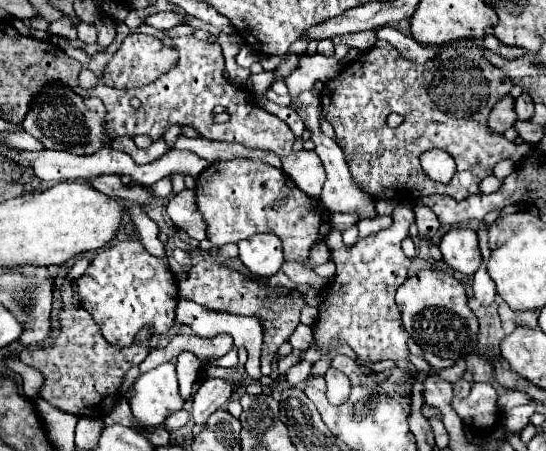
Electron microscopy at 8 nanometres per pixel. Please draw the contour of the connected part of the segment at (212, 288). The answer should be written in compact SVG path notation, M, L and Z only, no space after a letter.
M200 260L194 264L188 272L188 280L178 284L180 296L194 300L196 304L206 306L208 310L228 312L228 314L244 314L244 316L258 316L264 322L264 348L262 348L262 374L270 376L272 372L272 360L276 356L276 350L282 342L290 338L294 328L300 324L300 308L304 306L304 298L296 290L288 288L270 288L262 286L260 282L254 282L246 276L242 276L236 270L230 270L226 266L220 266L216 262Z

